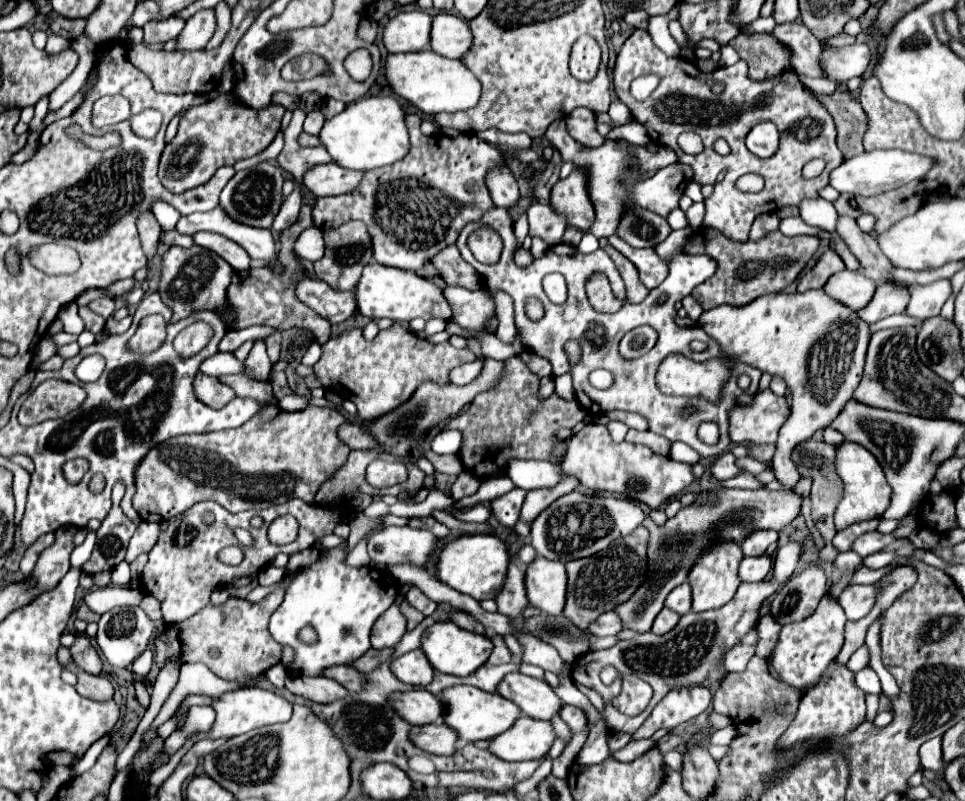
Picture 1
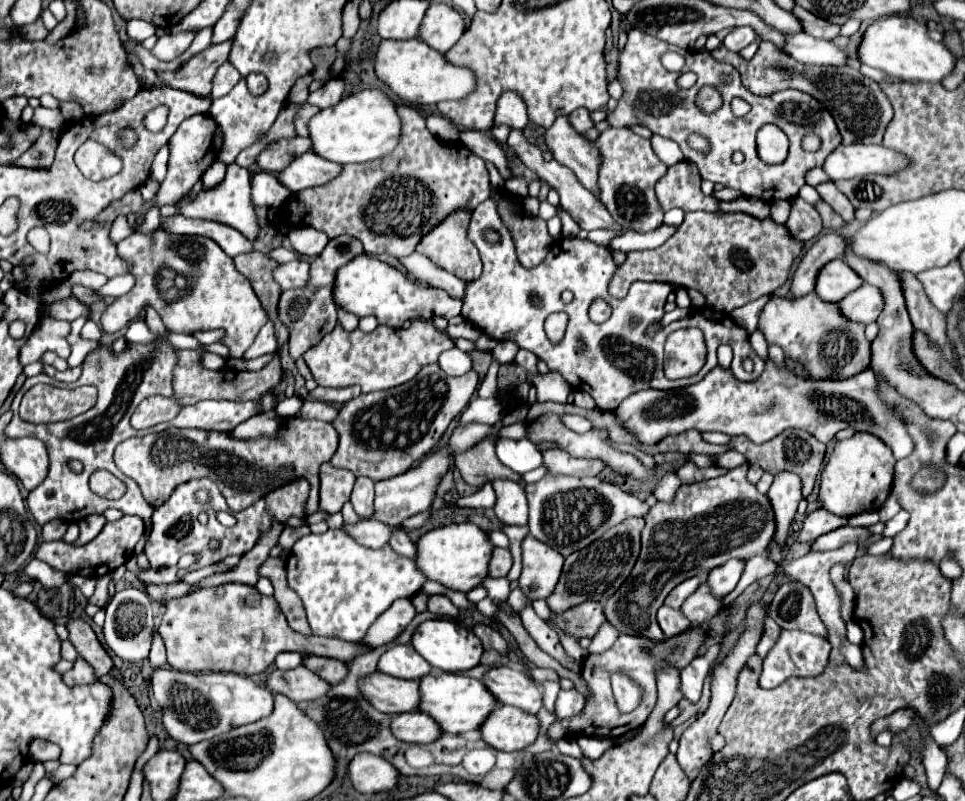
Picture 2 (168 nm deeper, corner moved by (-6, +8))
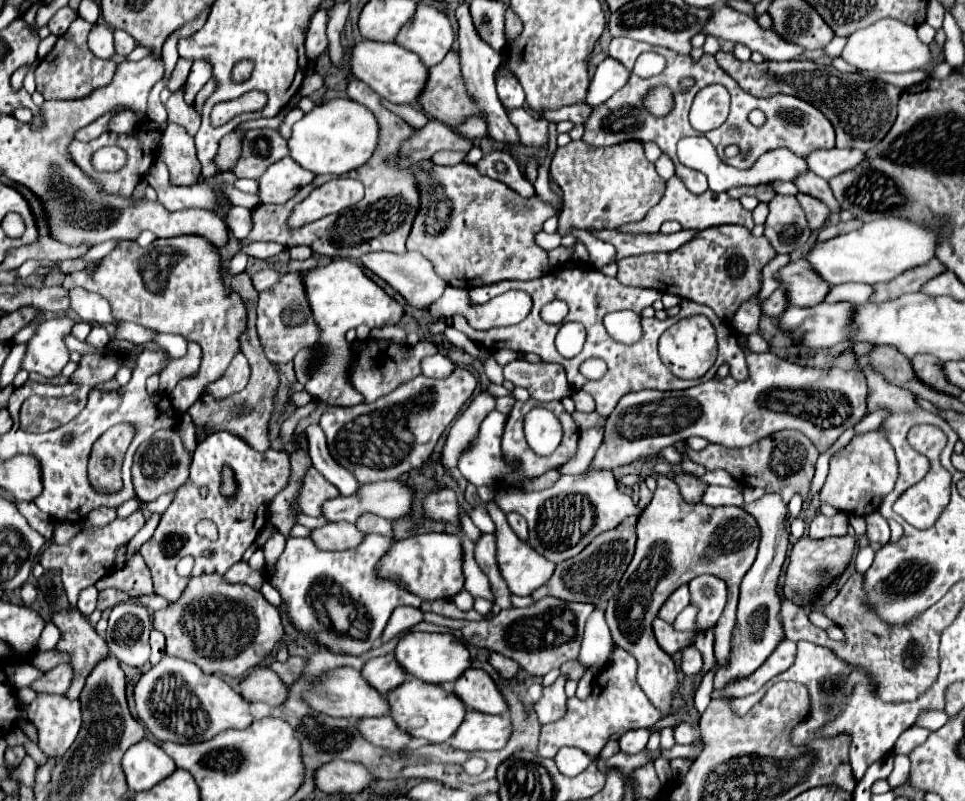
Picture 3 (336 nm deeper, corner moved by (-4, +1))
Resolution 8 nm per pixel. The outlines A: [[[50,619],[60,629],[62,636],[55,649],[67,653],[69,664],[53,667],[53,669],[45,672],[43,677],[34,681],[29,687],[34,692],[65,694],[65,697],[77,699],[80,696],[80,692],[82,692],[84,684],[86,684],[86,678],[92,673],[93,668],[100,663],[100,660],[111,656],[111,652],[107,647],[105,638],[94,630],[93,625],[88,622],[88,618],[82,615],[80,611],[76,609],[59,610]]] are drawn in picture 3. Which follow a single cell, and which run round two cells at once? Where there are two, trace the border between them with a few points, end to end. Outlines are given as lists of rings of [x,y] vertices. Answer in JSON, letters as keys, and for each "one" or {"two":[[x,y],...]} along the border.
{"A":{"two":[[68,664],[72,667],[73,678],[65,694]]}}

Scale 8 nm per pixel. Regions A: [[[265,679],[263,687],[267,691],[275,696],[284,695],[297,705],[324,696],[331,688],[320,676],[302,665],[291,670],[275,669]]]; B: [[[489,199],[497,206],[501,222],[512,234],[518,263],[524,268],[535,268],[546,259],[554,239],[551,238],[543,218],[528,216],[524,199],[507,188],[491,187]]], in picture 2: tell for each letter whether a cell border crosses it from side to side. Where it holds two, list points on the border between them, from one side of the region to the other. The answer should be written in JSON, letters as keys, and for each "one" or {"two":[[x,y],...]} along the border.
{"A":"one","B":"one"}

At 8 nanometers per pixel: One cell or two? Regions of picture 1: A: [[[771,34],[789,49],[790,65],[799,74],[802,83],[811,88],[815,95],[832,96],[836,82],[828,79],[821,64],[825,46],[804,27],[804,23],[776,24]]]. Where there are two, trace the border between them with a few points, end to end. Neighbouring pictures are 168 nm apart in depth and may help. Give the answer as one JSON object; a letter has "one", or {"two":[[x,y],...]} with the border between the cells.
{"A":{"two":[[799,75],[803,74],[813,78],[827,79]]}}

